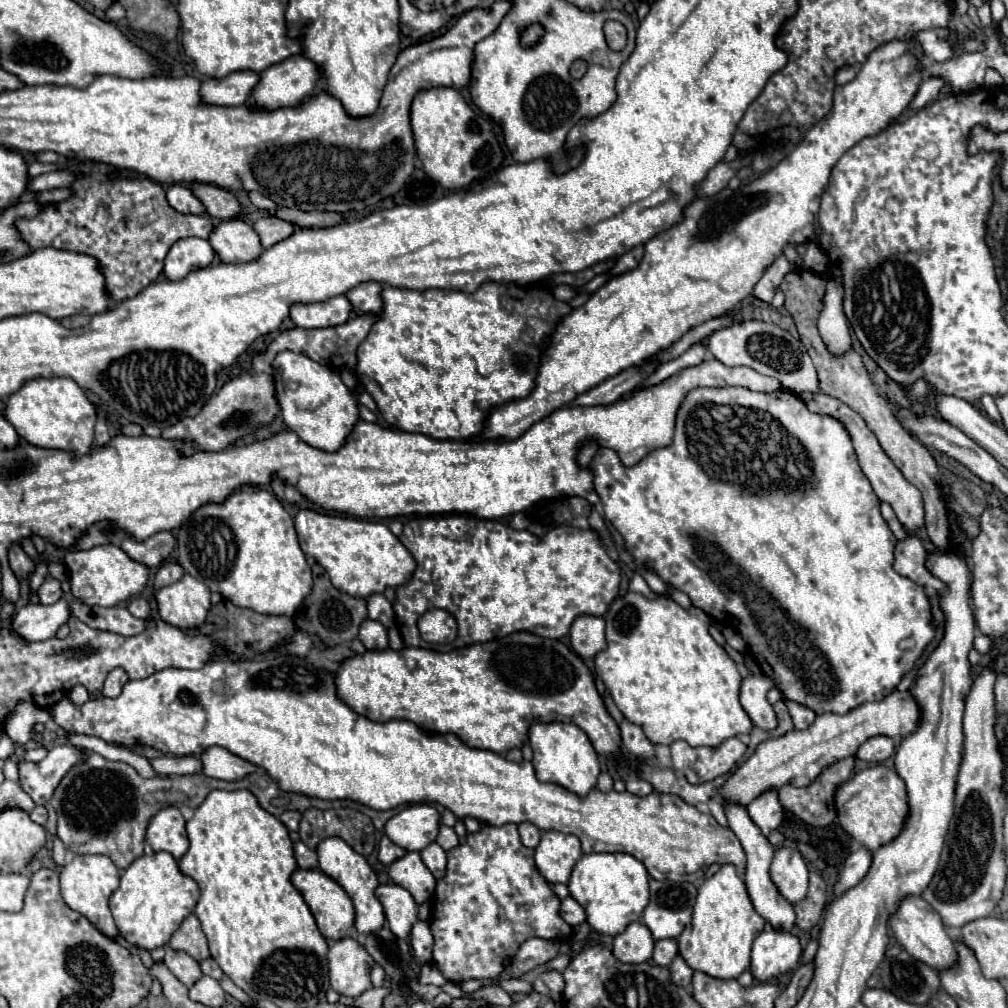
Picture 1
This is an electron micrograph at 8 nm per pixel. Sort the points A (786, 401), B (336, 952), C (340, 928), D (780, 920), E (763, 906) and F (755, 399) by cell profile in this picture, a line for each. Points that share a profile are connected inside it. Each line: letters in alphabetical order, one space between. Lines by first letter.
A F
B
C
D E

